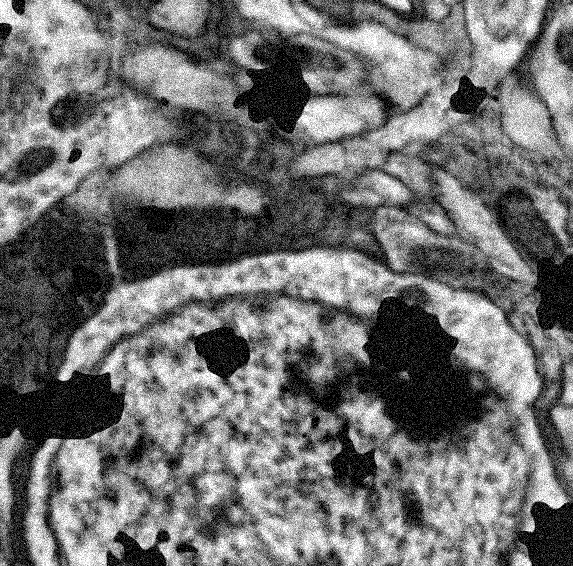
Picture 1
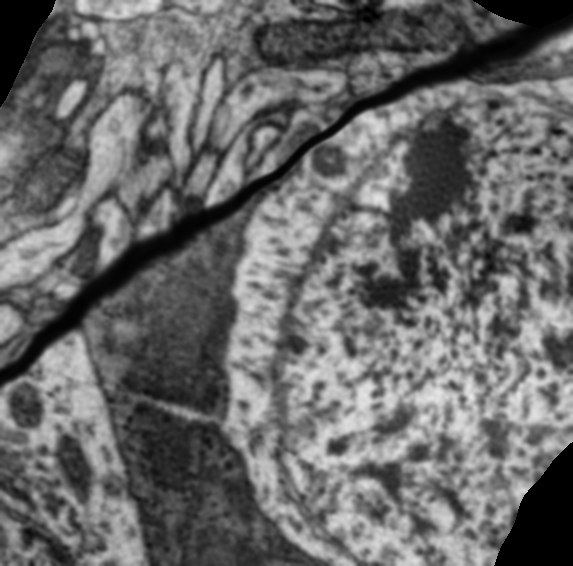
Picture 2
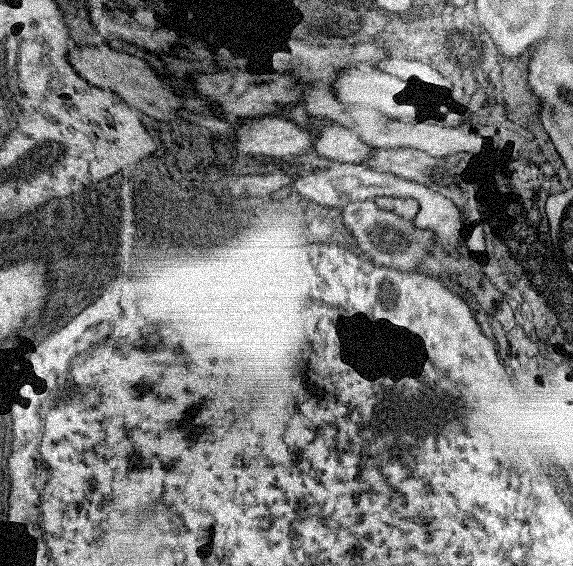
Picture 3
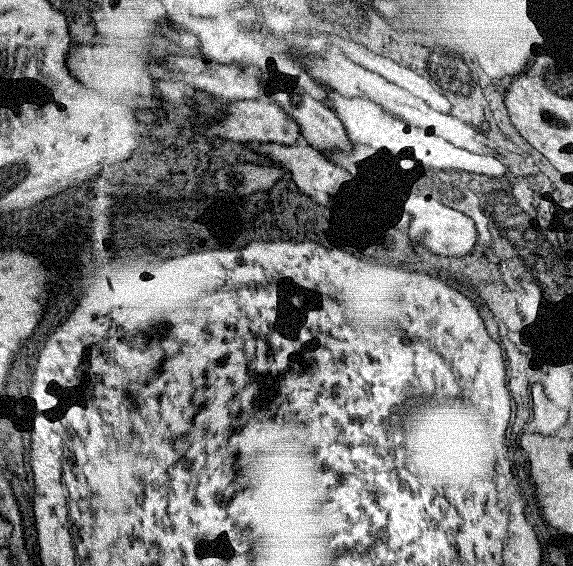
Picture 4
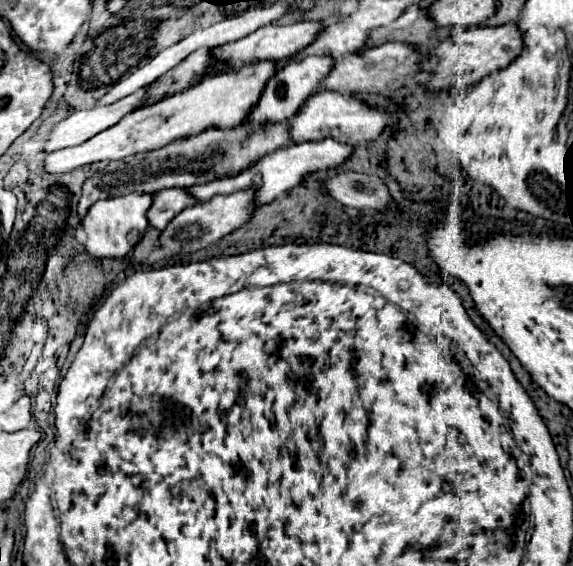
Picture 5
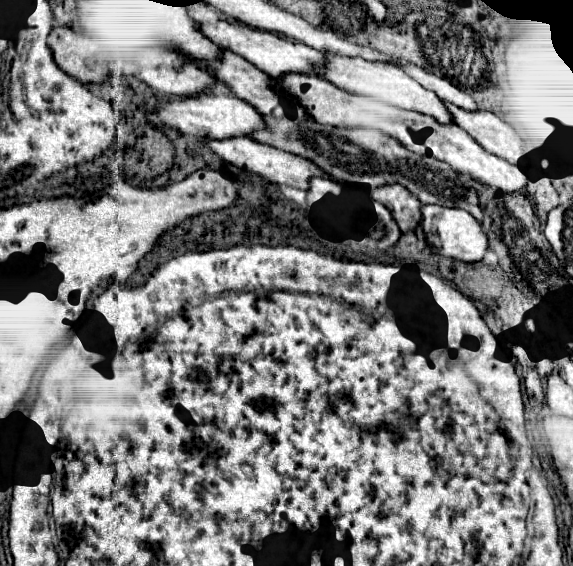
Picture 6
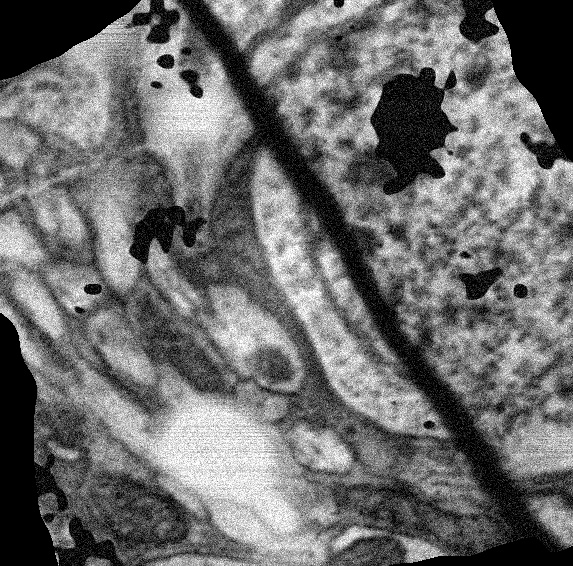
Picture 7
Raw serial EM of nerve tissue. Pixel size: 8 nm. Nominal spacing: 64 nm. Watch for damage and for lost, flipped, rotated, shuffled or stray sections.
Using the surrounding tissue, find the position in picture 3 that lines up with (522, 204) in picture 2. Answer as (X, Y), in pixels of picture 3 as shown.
(416, 512)

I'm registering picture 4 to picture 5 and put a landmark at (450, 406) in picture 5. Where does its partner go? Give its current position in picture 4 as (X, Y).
(112, 414)

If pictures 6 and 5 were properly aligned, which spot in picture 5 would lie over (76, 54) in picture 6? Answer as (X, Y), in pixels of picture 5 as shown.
(508, 45)

